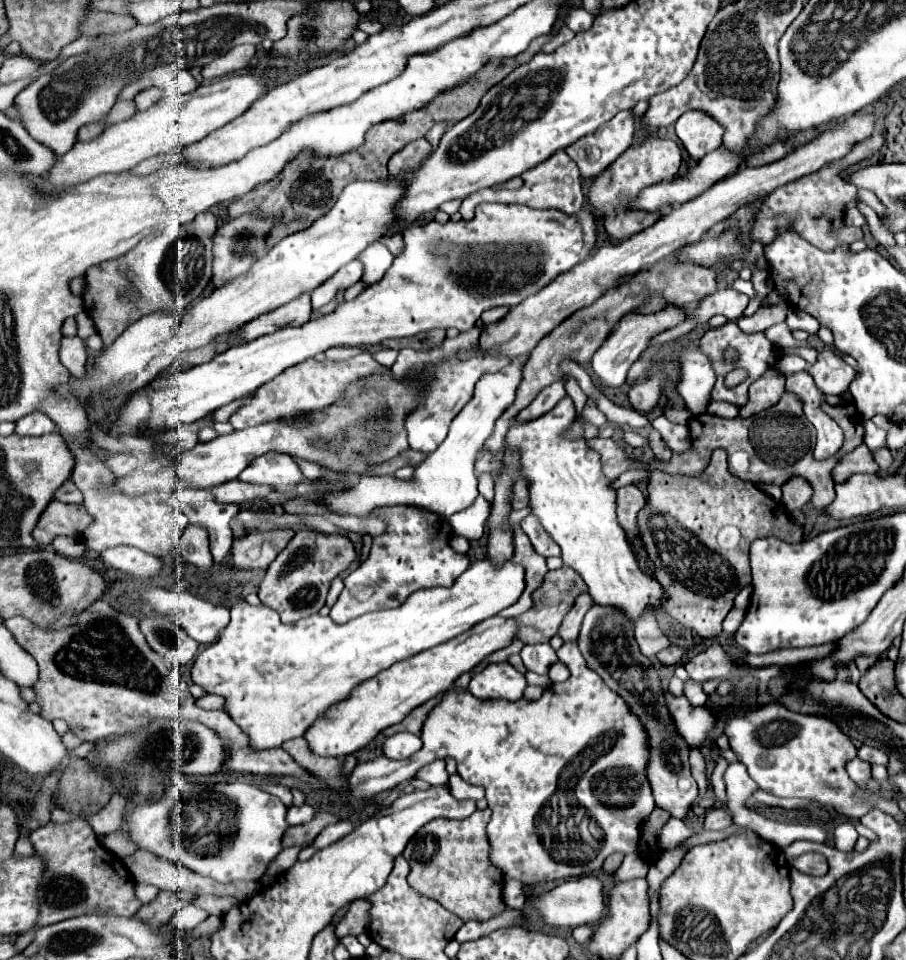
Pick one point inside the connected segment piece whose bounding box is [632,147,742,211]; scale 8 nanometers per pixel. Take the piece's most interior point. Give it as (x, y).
(720, 163)

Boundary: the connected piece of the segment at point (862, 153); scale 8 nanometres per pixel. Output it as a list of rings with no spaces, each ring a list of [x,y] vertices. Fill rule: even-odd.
[[[876,129],[868,139],[864,139],[862,143],[856,143],[852,147],[852,151],[838,159],[832,161],[828,165],[824,165],[820,171],[806,175],[802,179],[796,179],[794,183],[786,183],[782,187],[778,187],[776,191],[772,191],[760,205],[760,211],[754,217],[754,225],[752,225],[752,233],[750,233],[750,241],[760,241],[762,245],[772,243],[784,229],[796,229],[796,233],[810,241],[812,245],[824,249],[824,251],[832,251],[838,245],[850,245],[854,241],[864,239],[864,233],[860,227],[846,227],[844,217],[846,217],[846,205],[848,201],[854,201],[856,195],[856,187],[842,177],[842,171],[848,169],[854,163],[860,163],[868,157],[872,157],[876,151],[880,151],[880,147],[886,141],[886,133]]]

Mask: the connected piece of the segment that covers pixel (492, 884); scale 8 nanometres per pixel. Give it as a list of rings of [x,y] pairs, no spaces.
[[[488,809],[476,811],[462,821],[434,819],[426,823],[404,849],[404,857],[412,867],[408,883],[462,921],[488,921],[506,909],[502,899],[504,873],[490,861],[490,841],[486,835],[488,819]]]

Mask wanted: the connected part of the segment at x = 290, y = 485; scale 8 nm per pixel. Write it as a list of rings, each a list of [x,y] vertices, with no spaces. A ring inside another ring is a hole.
[[[264,453],[240,473],[238,477],[244,483],[258,483],[258,485],[274,485],[280,491],[292,491],[298,495],[306,495],[310,491],[342,491],[350,487],[346,480],[332,480],[329,482],[308,481],[298,465],[288,457],[280,453]]]

